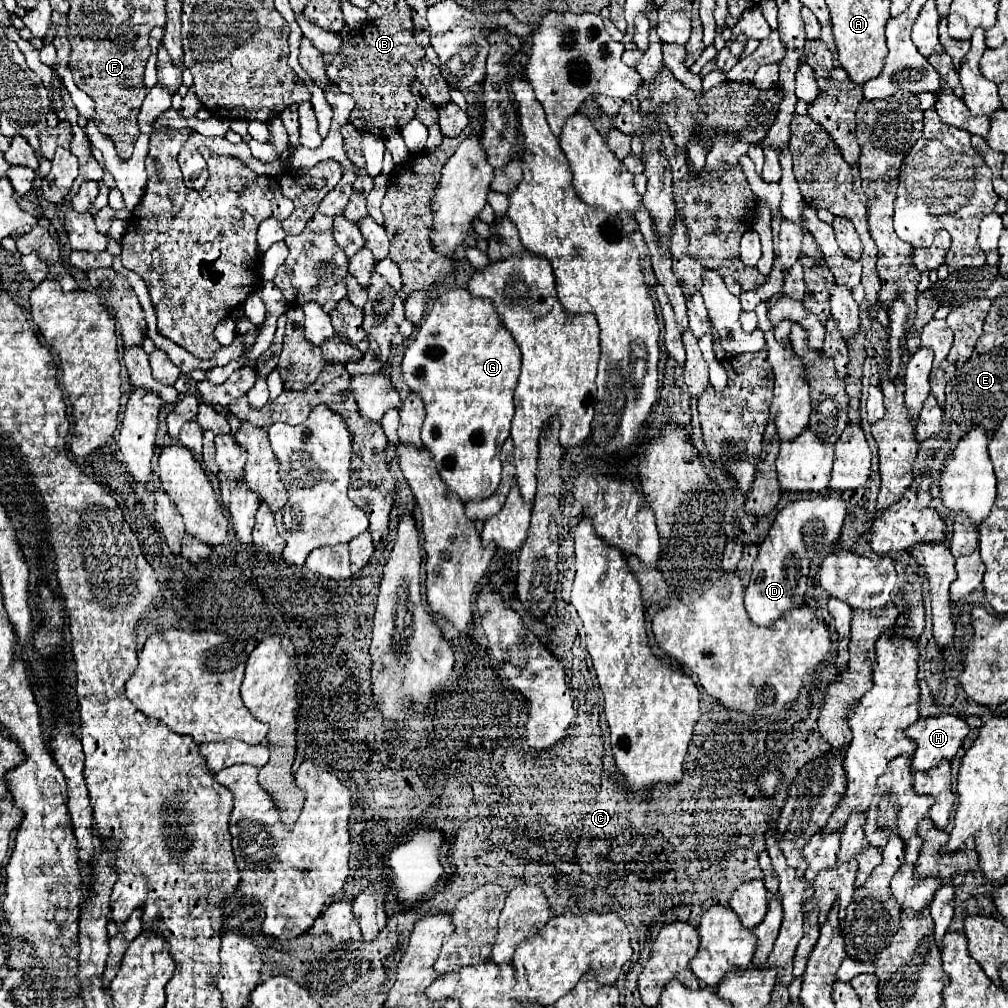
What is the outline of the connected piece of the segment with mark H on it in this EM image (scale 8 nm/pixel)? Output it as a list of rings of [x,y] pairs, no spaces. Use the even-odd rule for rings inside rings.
[[[941,714],[919,718],[911,728],[907,728],[907,736],[917,742],[913,770],[931,770],[941,760],[951,760],[963,746],[967,734],[969,726],[959,716]]]

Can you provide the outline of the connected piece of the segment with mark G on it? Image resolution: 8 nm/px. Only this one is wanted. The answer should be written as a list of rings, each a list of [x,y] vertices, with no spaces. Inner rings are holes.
[[[463,288],[443,292],[433,308],[429,310],[425,322],[421,324],[417,336],[407,346],[403,356],[403,380],[409,388],[419,394],[425,402],[425,422],[421,426],[423,446],[433,454],[437,470],[449,490],[453,490],[463,502],[489,498],[501,480],[501,460],[499,450],[509,438],[511,418],[515,412],[513,392],[521,368],[521,350],[513,336],[499,320],[493,302],[487,298],[473,298]]]

